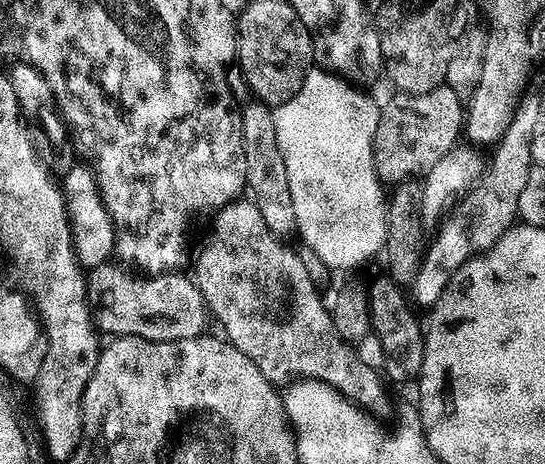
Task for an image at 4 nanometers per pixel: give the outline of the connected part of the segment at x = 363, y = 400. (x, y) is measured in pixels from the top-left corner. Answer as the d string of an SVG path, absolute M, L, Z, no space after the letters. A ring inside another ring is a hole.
M241 197L235 203L219 208L214 218L216 224L212 227L213 235L201 249L196 264L195 259L191 264L193 267L190 275L207 310L224 326L223 338L233 343L242 353L246 353L246 357L250 357L250 361L254 361L254 365L258 365L258 369L262 369L264 376L272 383L284 385L297 377L319 379L320 382L336 388L345 399L365 409L373 412L382 410L388 399L384 396L378 371L367 368L356 357L353 348L337 337L329 308L326 303L324 307L319 293L316 292L316 280L310 277L301 256L295 255L290 248L283 247L280 244L283 242L277 235L270 233L270 229L262 221L262 213L251 198Z

